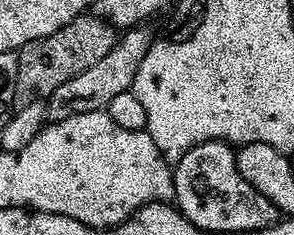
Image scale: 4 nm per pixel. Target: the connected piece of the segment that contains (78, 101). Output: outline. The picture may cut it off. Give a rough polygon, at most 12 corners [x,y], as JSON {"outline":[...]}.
{"outline":[[130,28],[88,72],[45,99],[50,122],[106,110],[152,45]]}

